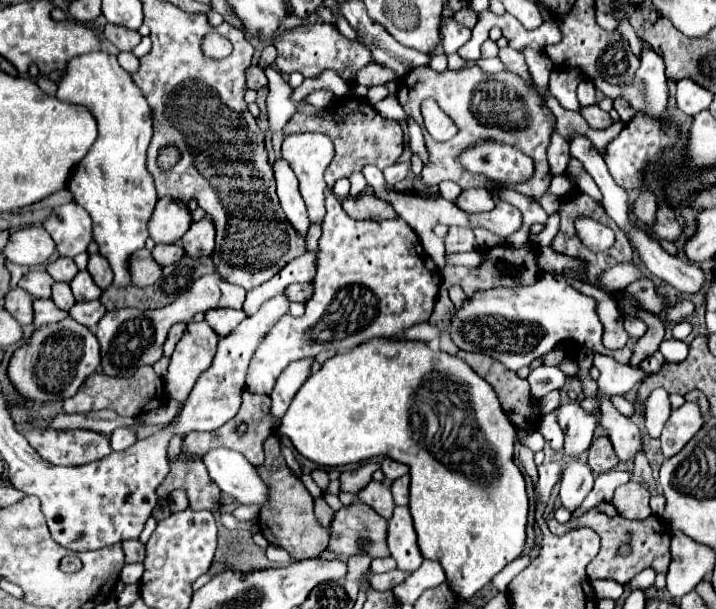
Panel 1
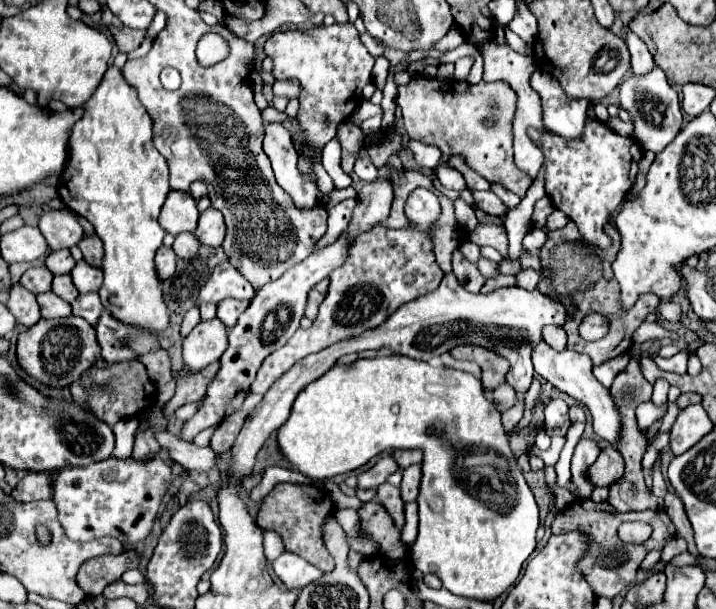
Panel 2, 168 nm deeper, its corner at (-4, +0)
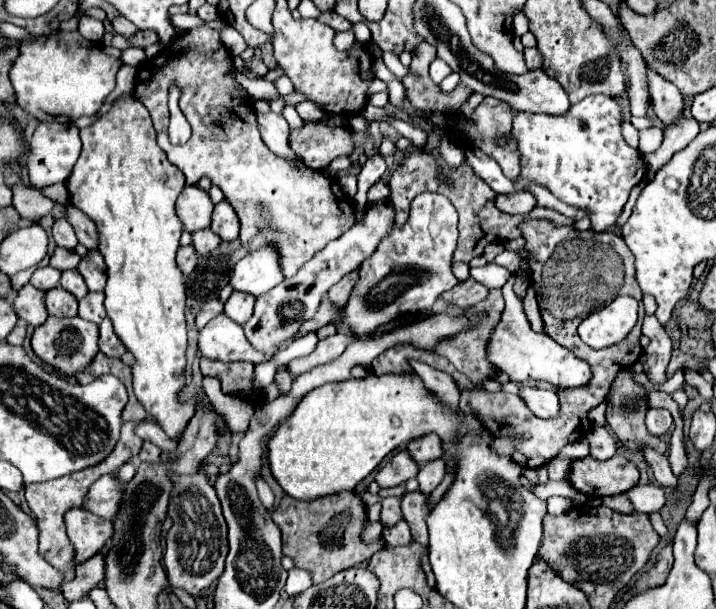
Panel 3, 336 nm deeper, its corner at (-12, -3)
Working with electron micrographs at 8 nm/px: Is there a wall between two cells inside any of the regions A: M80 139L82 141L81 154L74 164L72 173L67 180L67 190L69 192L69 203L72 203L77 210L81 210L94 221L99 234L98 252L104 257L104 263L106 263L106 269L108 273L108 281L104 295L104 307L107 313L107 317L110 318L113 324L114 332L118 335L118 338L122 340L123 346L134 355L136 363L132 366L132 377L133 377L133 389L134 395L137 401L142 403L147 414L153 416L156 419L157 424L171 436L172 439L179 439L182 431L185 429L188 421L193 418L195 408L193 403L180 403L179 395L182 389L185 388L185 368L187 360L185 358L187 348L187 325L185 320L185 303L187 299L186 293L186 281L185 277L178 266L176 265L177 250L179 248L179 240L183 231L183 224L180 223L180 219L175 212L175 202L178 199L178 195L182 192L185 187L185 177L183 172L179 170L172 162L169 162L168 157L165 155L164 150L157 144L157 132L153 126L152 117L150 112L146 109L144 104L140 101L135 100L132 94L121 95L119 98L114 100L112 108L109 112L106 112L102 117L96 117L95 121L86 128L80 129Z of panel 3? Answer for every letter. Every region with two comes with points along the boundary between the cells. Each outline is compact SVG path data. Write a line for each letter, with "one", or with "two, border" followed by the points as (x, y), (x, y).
A: one

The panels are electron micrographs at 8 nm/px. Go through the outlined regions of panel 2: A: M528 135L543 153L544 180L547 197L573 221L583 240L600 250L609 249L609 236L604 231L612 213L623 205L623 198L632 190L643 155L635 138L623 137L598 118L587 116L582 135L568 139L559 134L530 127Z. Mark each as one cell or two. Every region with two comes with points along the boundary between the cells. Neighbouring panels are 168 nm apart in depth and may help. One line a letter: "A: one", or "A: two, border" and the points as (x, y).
A: one

